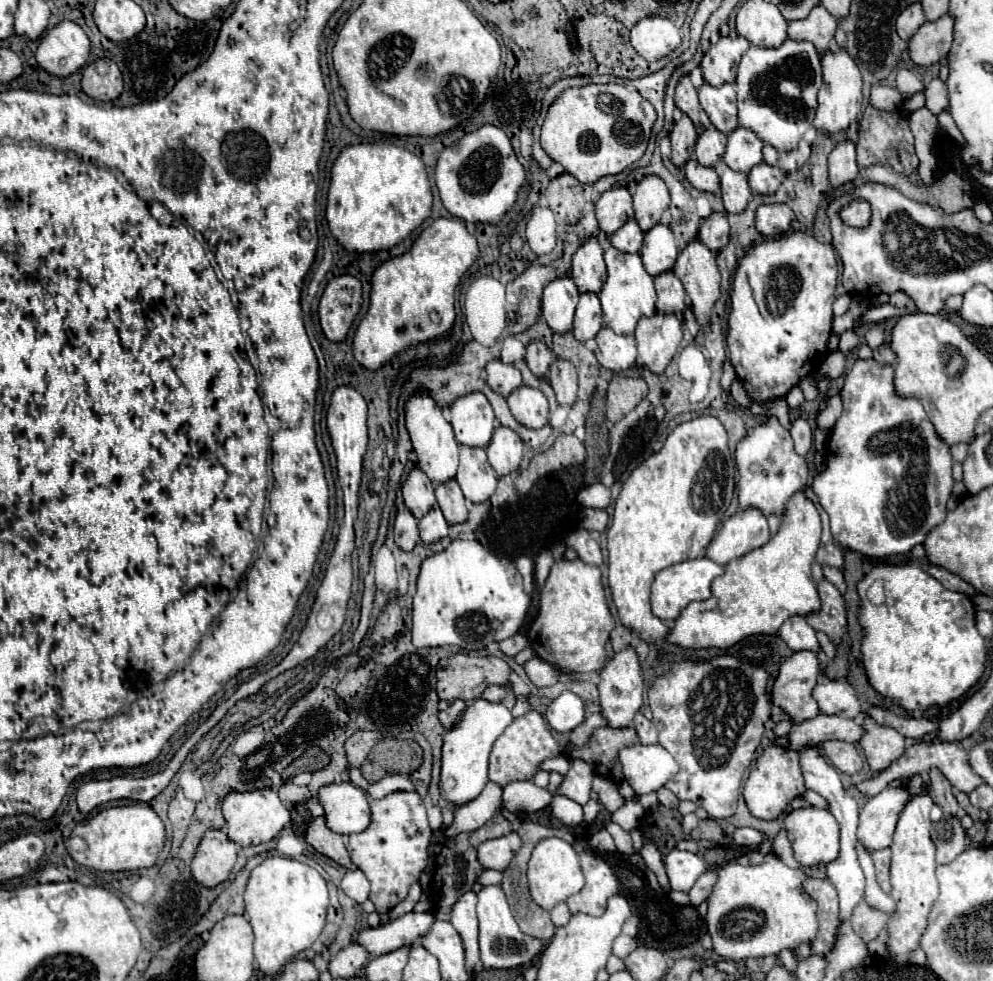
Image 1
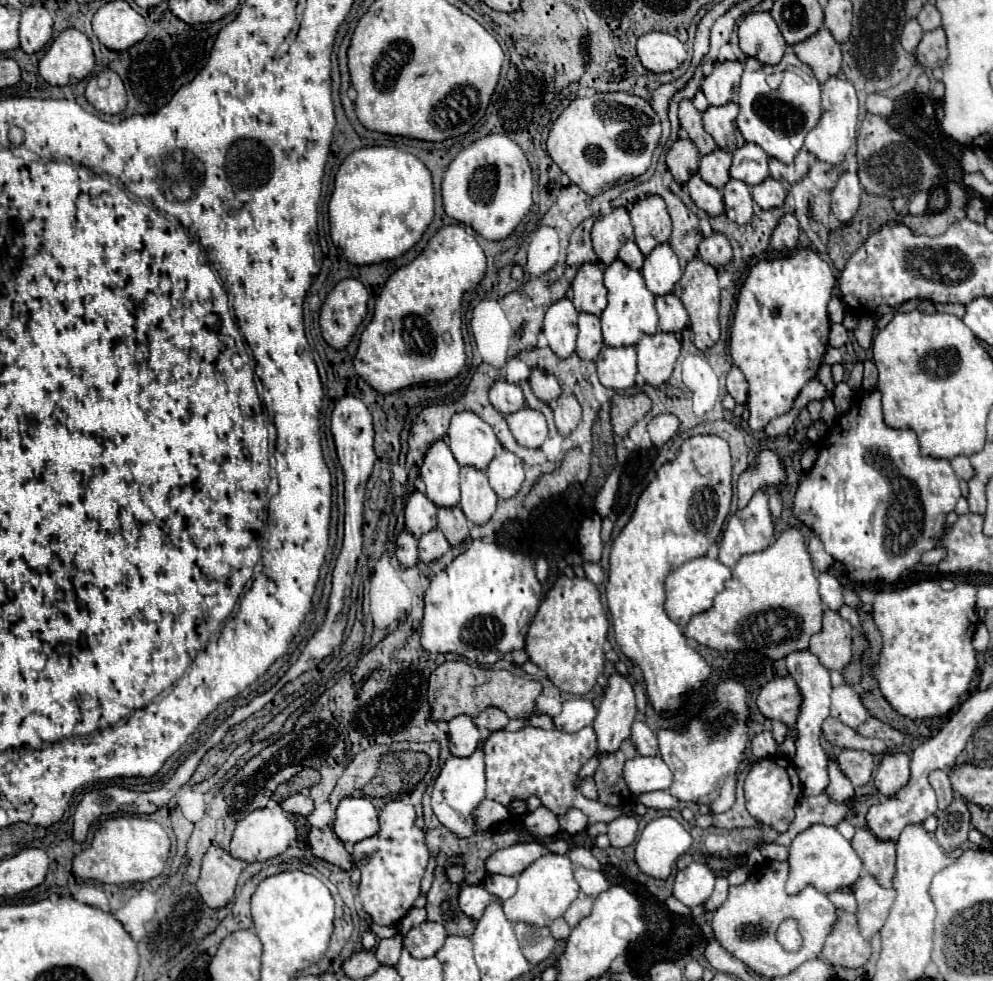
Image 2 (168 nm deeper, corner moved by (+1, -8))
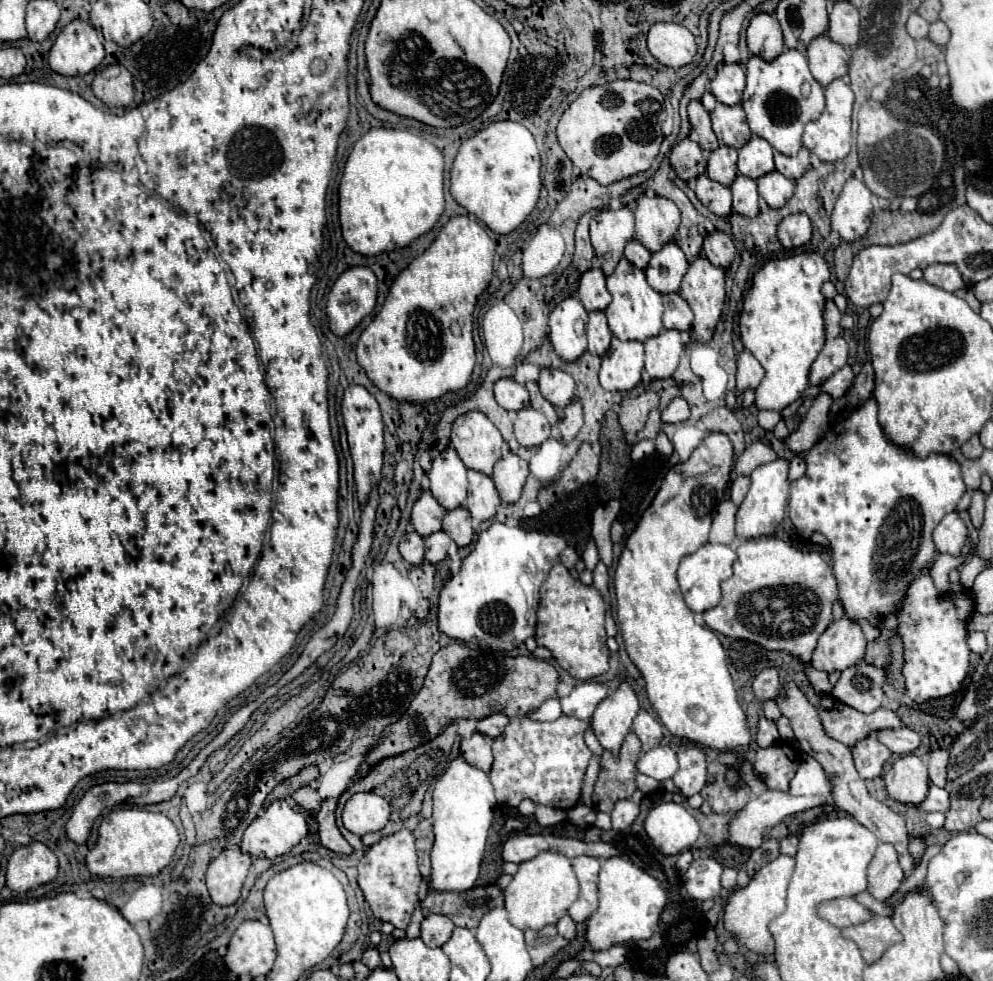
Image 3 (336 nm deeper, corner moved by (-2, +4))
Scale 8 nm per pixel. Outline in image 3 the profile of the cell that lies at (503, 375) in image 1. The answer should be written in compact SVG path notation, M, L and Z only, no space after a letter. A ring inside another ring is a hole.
M501 378L493 386L495 400L507 408L509 412L517 412L519 408L529 406L529 392L523 384L515 382L513 378Z

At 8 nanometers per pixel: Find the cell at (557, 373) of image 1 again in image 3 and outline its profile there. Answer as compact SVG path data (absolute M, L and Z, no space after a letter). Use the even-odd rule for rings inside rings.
M577 398L571 400L569 406L565 406L563 410L563 418L559 420L559 430L563 436L563 442L571 442L577 432L583 426L583 410L581 410L581 402Z

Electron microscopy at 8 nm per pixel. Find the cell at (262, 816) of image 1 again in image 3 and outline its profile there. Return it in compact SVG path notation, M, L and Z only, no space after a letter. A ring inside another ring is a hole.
M275 800L269 804L269 808L265 808L265 812L261 816L257 816L247 830L243 832L243 840L241 840L241 850L255 856L255 858L277 858L287 854L295 844L299 844L299 840L307 836L307 822L305 818L293 810L289 806L287 800Z

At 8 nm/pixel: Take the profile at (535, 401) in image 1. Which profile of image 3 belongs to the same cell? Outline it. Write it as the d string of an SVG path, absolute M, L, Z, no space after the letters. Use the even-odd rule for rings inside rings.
M529 406L529 408L521 408L515 416L517 416L515 418L515 438L519 444L539 446L543 440L549 438L549 420L541 412Z

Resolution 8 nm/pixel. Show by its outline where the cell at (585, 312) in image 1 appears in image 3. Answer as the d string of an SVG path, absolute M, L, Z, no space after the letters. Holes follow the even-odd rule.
M601 310L589 312L587 340L589 340L589 352L595 352L597 356L603 356L603 352L607 352L611 342L611 332L607 326L607 318Z

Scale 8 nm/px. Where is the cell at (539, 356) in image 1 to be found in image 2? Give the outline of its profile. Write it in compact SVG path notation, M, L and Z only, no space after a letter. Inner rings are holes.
M534 368L532 370L530 386L532 386L534 394L544 404L550 404L552 400L556 400L562 394L562 388L560 388L560 382L556 380L556 376L552 376L552 374L548 374L546 370L540 370L540 368Z

